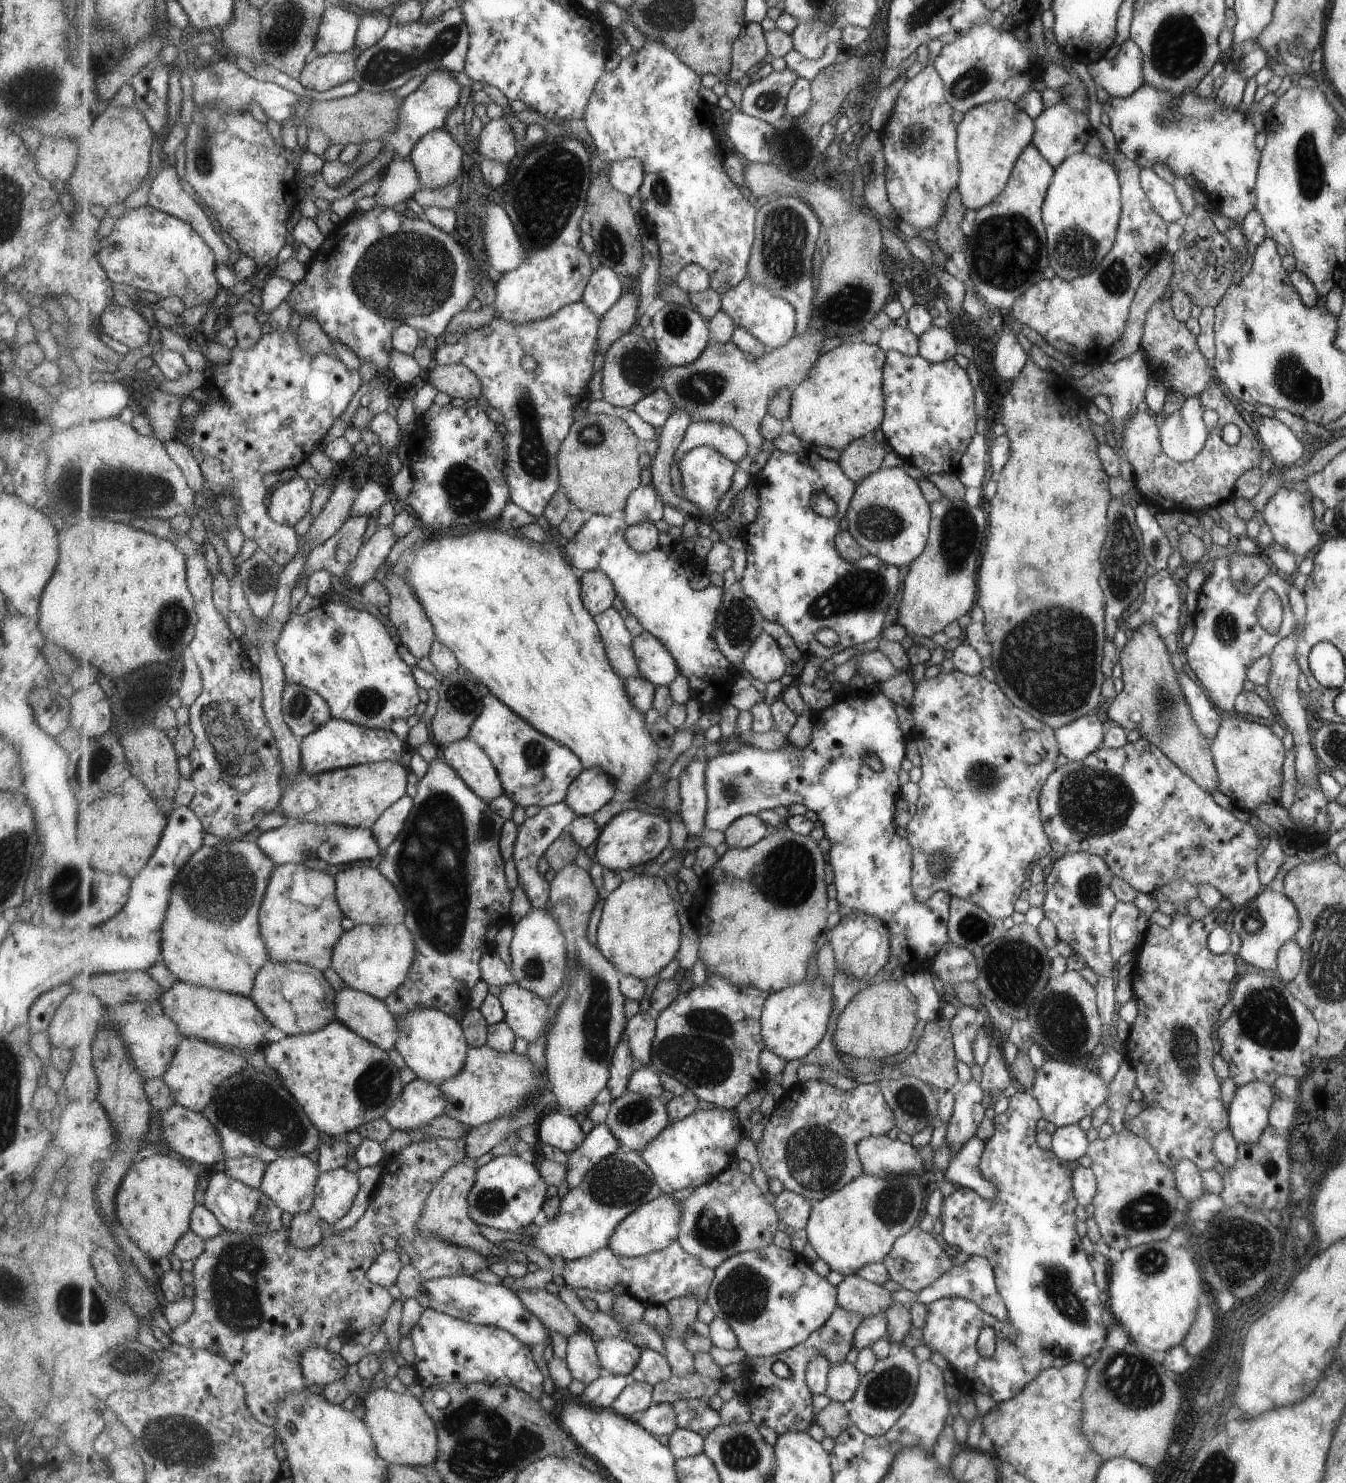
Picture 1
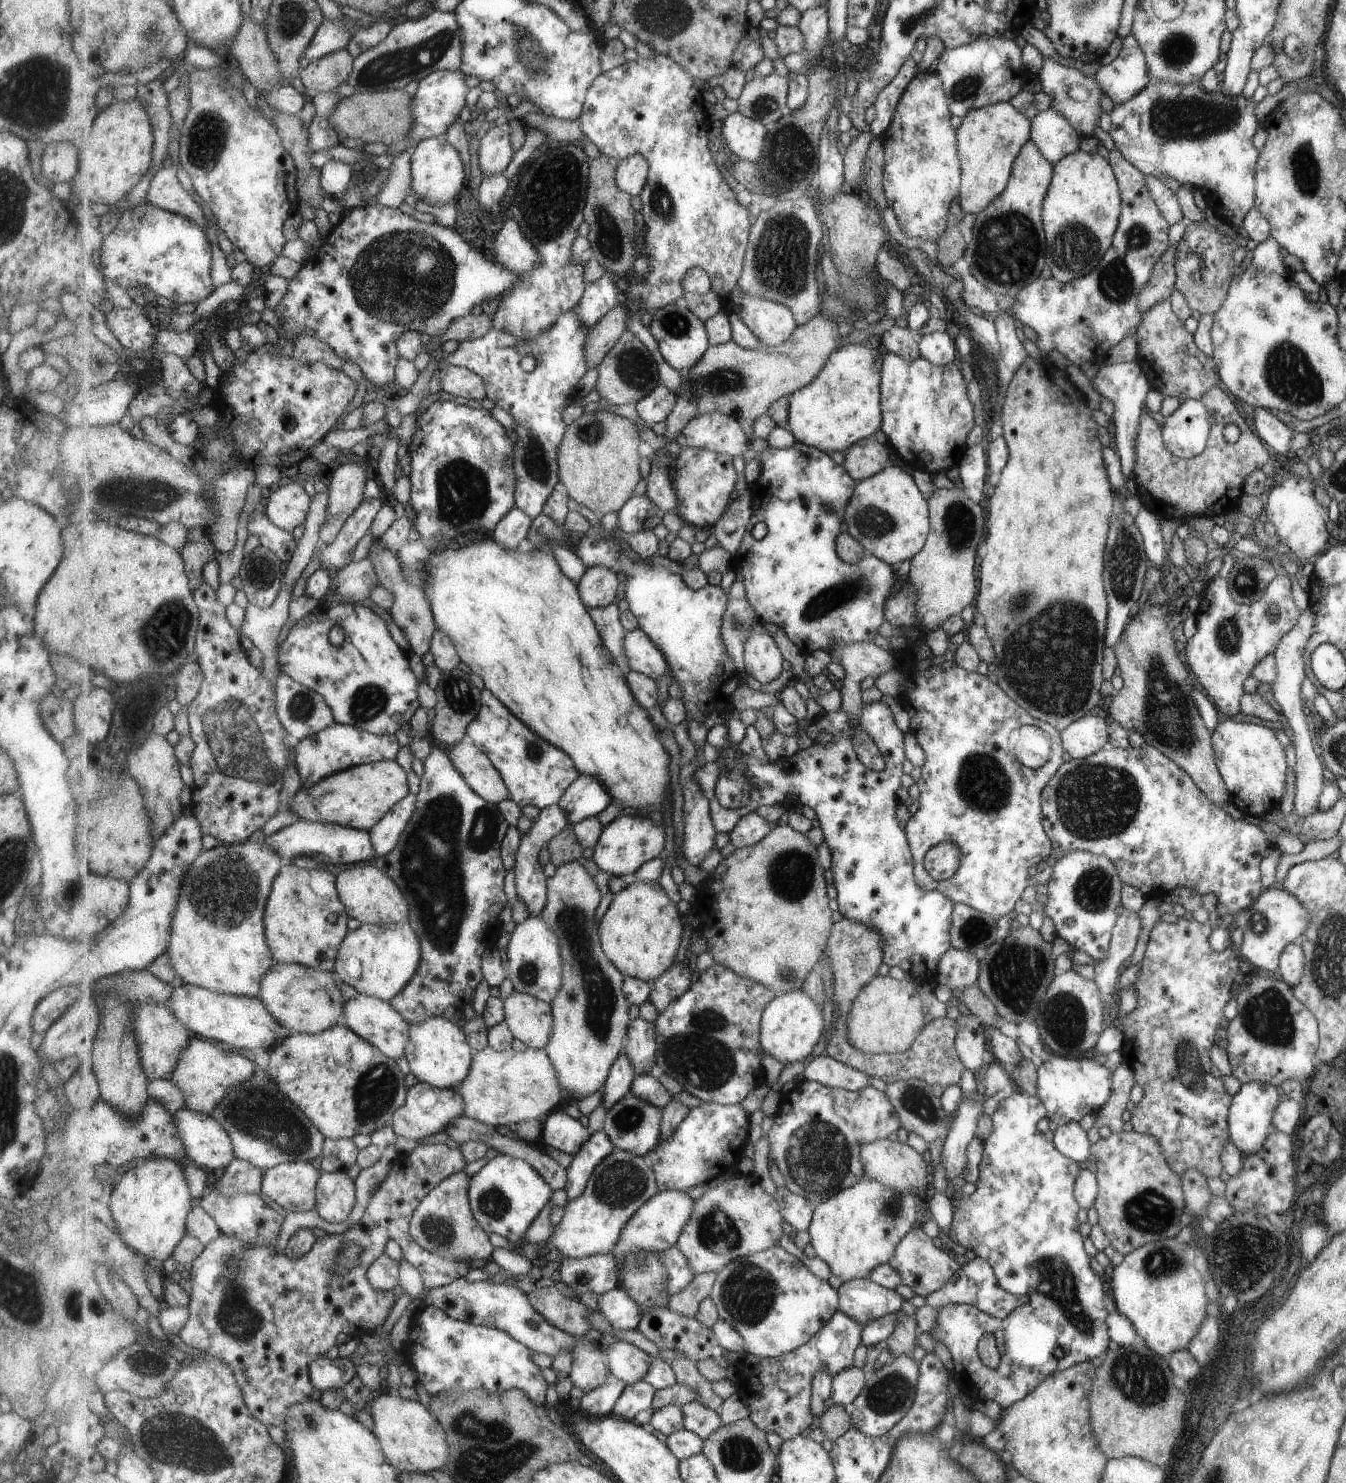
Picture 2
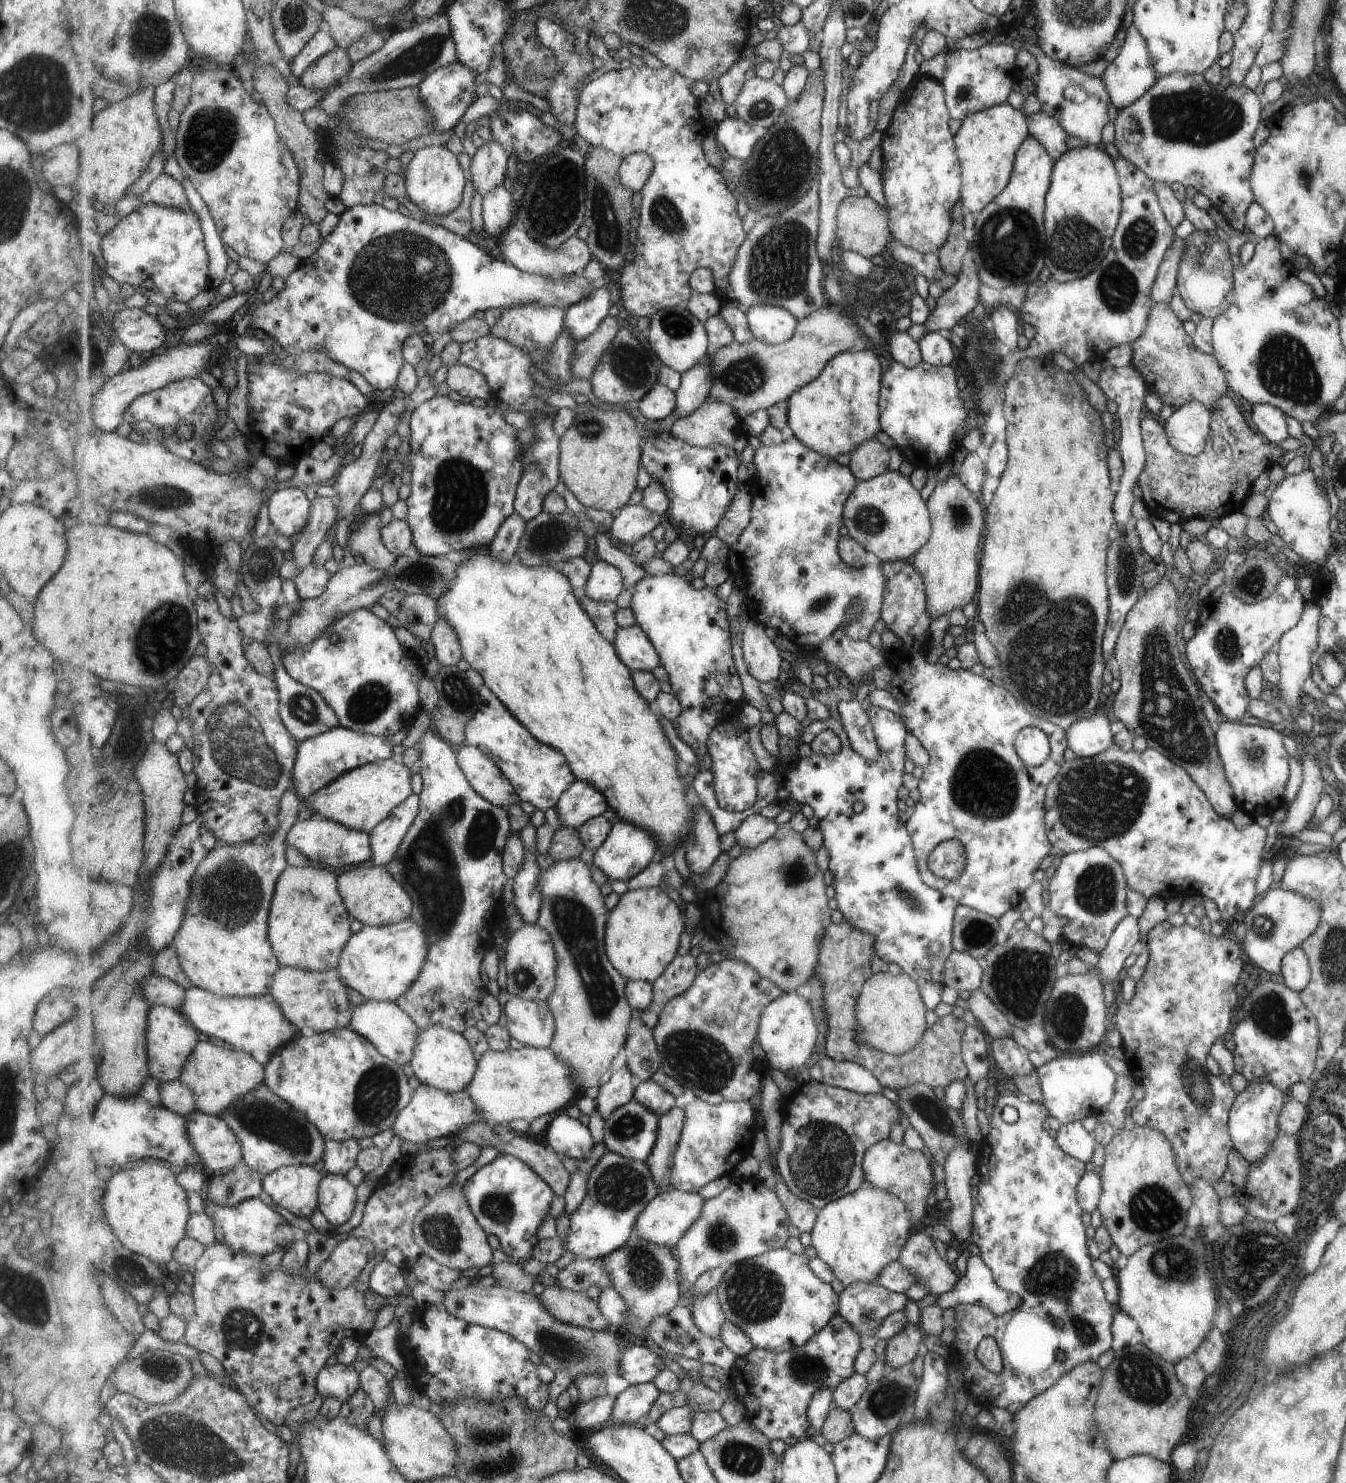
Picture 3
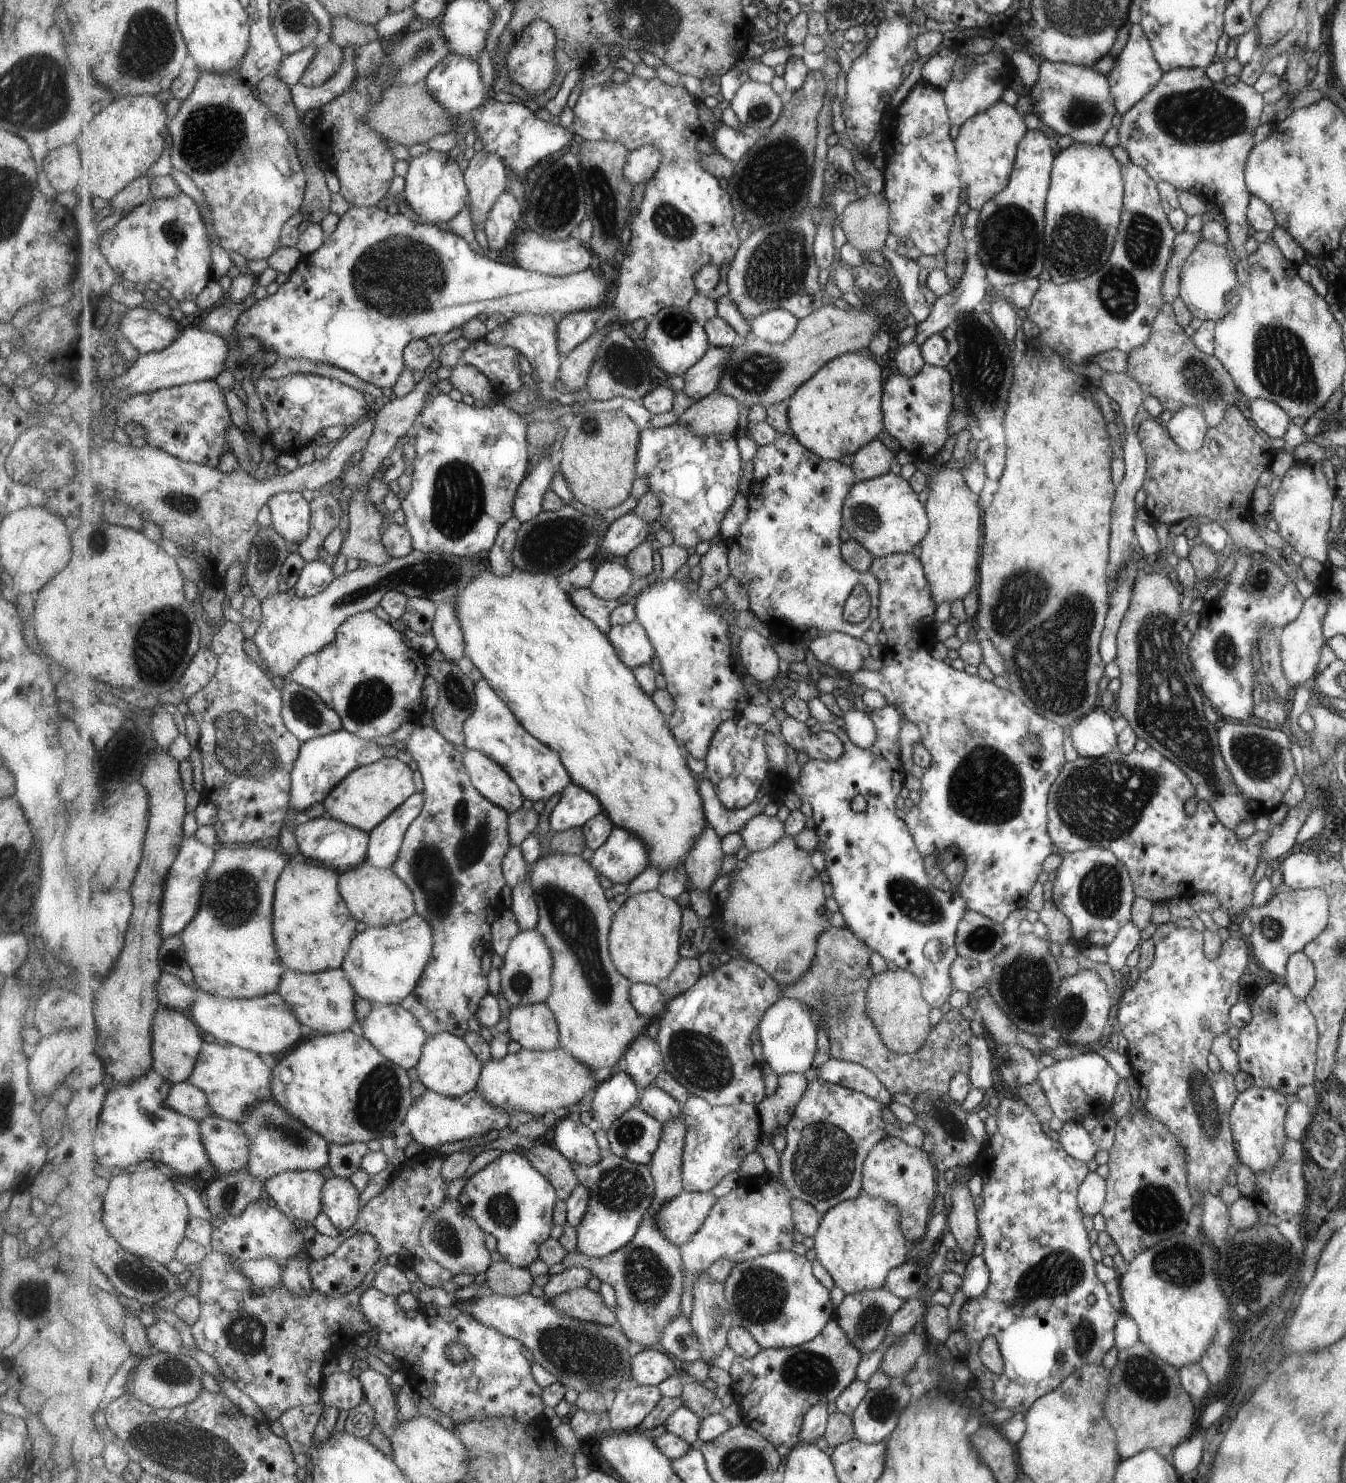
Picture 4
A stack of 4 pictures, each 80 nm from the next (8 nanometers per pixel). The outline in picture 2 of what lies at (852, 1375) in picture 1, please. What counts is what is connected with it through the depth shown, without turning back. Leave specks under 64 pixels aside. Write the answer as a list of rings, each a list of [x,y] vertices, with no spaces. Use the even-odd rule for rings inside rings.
[[[855,1366],[840,1372],[832,1382],[832,1400],[843,1406],[855,1402],[855,1399],[863,1392],[867,1381],[867,1373]]]

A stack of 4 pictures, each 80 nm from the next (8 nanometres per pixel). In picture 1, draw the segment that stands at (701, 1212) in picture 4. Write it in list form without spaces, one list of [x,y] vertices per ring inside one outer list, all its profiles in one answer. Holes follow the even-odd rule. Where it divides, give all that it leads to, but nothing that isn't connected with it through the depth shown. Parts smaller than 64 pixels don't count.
[[[669,1194],[661,1195],[629,1214],[621,1222],[613,1233],[610,1247],[622,1257],[636,1257],[667,1248],[678,1238],[681,1219],[682,1212],[678,1201]]]

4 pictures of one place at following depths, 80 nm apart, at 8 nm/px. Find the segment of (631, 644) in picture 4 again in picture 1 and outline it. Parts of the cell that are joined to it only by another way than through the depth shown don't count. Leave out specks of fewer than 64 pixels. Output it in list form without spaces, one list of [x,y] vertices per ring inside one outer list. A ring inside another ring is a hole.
[[[645,631],[633,637],[632,645],[640,671],[656,686],[668,686],[680,674],[674,654],[650,632]]]

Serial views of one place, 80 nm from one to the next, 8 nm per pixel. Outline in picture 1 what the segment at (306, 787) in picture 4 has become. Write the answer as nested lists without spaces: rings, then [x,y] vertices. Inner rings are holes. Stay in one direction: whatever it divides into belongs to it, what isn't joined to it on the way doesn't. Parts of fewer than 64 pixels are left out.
[[[333,717],[301,740],[303,768],[312,774],[360,765],[361,763],[392,760],[401,762],[407,743],[391,729],[370,729]]]

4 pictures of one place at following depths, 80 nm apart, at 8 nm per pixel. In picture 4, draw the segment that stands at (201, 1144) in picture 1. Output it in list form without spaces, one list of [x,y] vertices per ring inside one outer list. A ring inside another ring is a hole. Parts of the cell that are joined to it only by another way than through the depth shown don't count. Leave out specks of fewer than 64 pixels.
[[[209,1115],[199,1122],[205,1148],[219,1176],[247,1169],[252,1142],[237,1121]]]

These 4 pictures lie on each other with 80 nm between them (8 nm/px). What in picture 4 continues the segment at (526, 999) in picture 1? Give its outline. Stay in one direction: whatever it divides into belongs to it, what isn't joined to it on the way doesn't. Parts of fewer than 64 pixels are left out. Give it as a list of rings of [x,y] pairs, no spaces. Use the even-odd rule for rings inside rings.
[[[547,1004],[510,1006],[509,1034],[521,1048],[552,1051],[560,1046],[560,1026],[556,1013]]]

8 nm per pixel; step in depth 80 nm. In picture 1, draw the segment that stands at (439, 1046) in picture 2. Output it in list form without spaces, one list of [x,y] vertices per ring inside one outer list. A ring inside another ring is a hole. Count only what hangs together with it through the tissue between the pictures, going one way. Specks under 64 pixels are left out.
[[[437,1009],[411,1011],[398,1016],[398,1033],[396,1048],[417,1078],[441,1086],[464,1071],[471,1046],[464,1025],[455,1017]]]

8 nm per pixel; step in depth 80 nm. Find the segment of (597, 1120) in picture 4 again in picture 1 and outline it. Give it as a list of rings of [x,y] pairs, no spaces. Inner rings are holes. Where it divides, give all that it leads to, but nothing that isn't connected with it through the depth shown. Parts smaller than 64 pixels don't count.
[[[623,1037],[616,1048],[613,1066],[610,1068],[608,1087],[612,1090],[614,1099],[621,1098],[627,1092],[630,1078],[638,1066],[628,1041]]]

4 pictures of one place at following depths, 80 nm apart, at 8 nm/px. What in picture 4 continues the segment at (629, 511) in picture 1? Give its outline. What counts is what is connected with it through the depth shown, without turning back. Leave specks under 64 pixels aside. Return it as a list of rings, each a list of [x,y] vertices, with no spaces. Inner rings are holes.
[[[634,512],[625,513],[613,520],[602,542],[601,554],[607,557],[603,560],[617,562],[615,558],[623,558],[638,546],[641,546],[649,536],[651,522]]]

